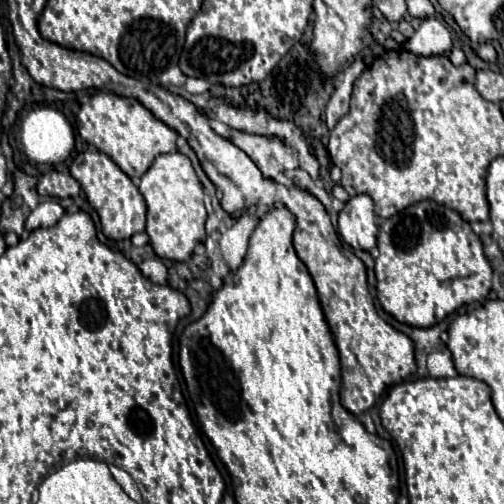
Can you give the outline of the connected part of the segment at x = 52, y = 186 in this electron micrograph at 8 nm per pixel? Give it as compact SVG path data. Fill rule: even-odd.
M50 170L38 180L36 186L40 196L54 196L54 198L74 198L80 194L80 184L68 172Z

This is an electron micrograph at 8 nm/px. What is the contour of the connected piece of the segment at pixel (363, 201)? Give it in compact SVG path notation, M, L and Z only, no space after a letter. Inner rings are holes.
M368 194L352 196L338 216L338 234L352 248L372 250L376 246L376 214L374 202Z

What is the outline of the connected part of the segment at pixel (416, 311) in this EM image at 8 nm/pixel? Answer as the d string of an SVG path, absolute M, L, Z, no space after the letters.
M432 200L412 204L384 220L378 234L378 250L378 302L384 312L402 324L430 328L462 304L484 300L490 294L492 268L482 252L480 238L460 214Z

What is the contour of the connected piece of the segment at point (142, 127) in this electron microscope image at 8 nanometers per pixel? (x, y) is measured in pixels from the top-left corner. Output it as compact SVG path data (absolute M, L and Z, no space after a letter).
M96 92L88 104L84 104L77 115L80 136L94 144L100 152L108 154L122 172L130 176L134 184L140 182L140 176L152 166L158 154L172 152L176 148L178 134L158 120L148 108L144 108L136 98L122 98L116 94Z

